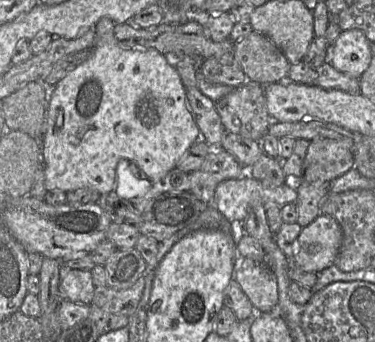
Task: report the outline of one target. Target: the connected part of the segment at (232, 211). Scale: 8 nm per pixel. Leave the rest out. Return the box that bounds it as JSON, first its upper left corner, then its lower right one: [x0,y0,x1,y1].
[214,175,297,221]

